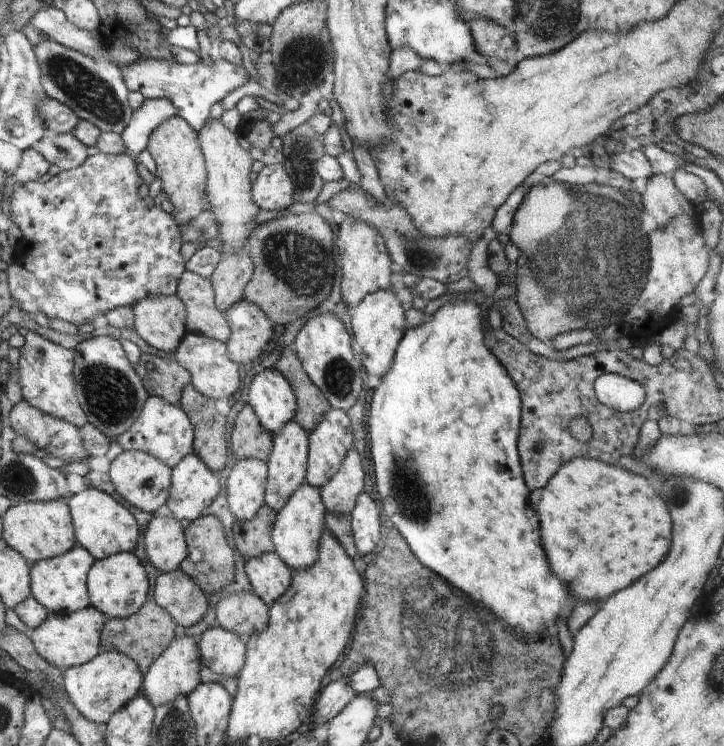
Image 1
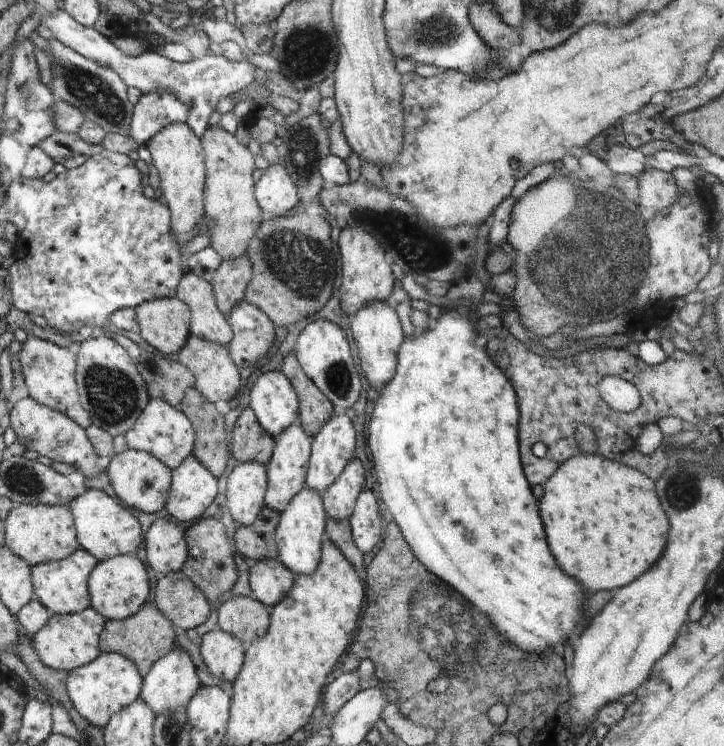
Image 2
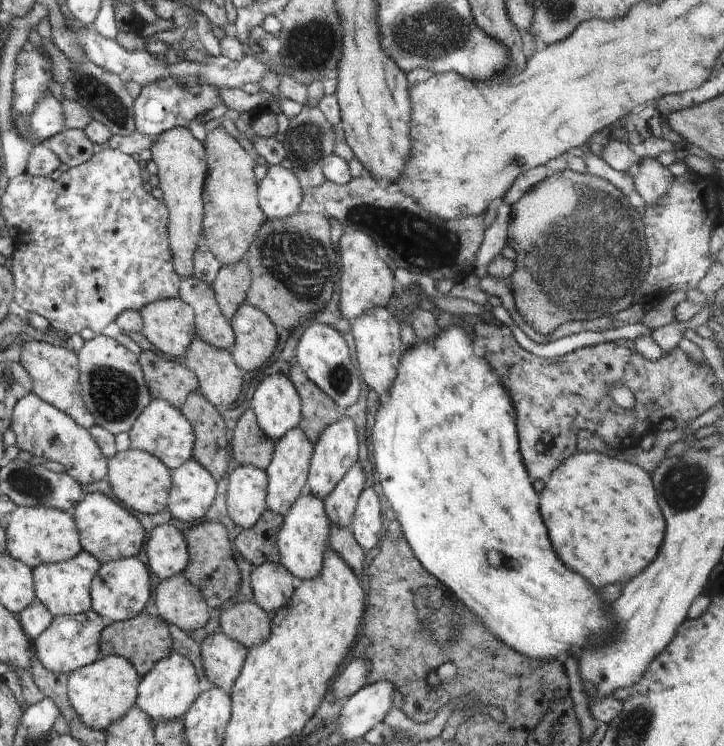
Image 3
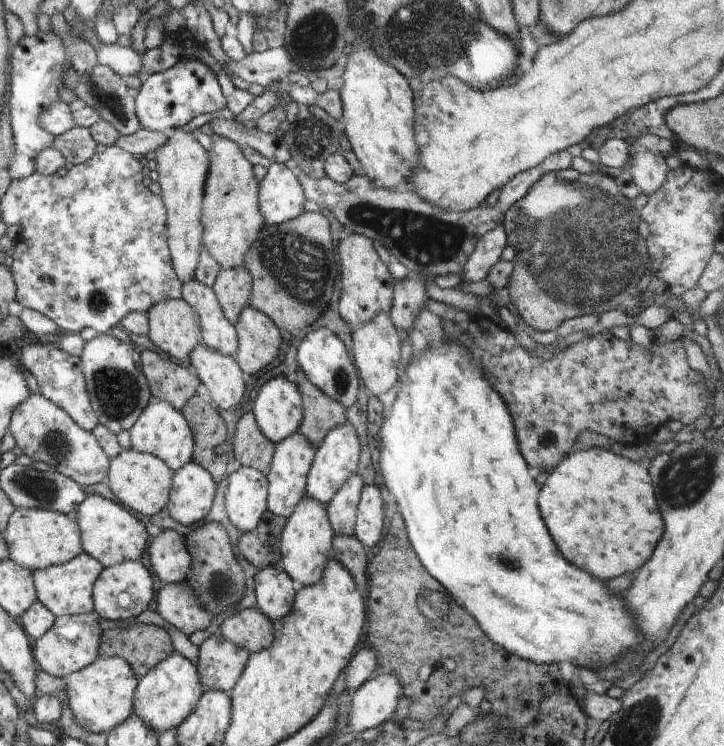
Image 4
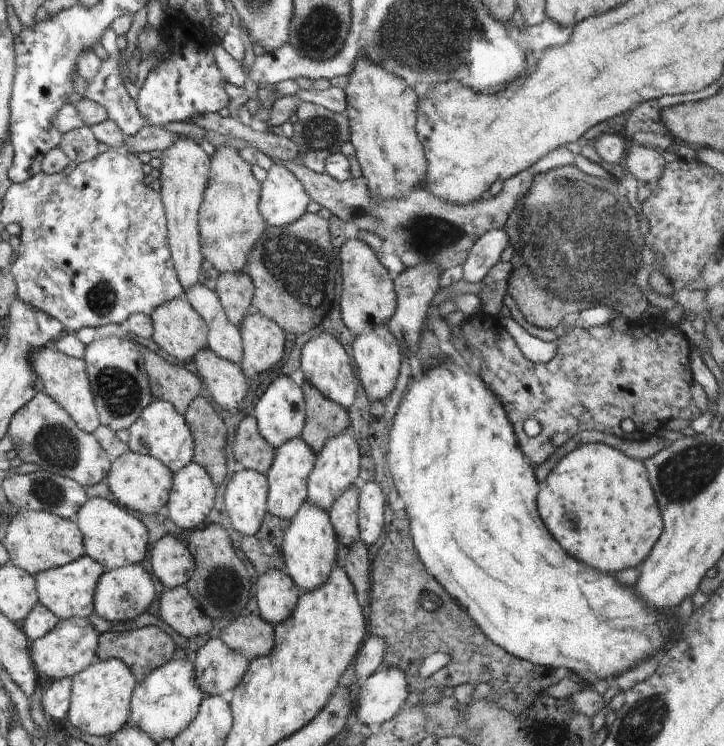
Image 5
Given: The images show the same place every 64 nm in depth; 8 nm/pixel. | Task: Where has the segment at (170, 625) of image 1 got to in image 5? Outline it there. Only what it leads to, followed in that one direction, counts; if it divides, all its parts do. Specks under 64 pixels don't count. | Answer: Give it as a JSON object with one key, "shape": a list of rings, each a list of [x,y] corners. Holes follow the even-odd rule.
{"shape":[[[148,625],[137,630],[122,631],[114,635],[111,632],[99,634],[96,659],[110,660],[110,658],[115,658],[121,660],[128,666],[136,682],[142,682],[142,679],[146,678],[152,670],[170,662],[175,651],[174,642],[170,635],[155,625]]]}

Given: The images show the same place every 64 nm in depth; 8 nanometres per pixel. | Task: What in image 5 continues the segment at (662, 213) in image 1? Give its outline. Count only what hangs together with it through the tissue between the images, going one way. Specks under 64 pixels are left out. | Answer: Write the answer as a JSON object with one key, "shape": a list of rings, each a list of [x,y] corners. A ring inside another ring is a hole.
{"shape":[[[631,142],[628,145],[624,163],[630,174],[638,179],[640,184],[655,184],[664,170],[667,162],[663,151]]]}

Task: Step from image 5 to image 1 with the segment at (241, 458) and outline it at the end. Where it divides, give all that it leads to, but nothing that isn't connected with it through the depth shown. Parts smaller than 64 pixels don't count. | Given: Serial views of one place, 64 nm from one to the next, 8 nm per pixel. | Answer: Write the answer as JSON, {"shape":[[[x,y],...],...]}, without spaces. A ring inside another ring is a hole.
{"shape":[[[246,403],[232,426],[230,444],[238,459],[258,459],[267,463],[272,452],[273,434],[258,420],[252,407]]]}

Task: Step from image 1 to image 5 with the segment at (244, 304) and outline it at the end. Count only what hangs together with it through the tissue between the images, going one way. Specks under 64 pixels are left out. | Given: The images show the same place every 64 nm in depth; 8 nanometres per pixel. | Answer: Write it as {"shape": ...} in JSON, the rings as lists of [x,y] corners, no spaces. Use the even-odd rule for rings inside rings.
{"shape":[[[251,309],[239,328],[242,338],[241,369],[249,379],[272,368],[284,355],[286,339],[276,322]]]}

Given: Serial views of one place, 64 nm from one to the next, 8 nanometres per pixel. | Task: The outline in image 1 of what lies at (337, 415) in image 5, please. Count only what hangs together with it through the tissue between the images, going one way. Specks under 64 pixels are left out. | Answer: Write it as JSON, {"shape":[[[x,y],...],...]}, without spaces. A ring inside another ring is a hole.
{"shape":[[[284,347],[275,369],[284,375],[294,391],[297,402],[295,421],[307,433],[312,432],[330,410],[329,402],[302,370],[297,352],[292,347]]]}

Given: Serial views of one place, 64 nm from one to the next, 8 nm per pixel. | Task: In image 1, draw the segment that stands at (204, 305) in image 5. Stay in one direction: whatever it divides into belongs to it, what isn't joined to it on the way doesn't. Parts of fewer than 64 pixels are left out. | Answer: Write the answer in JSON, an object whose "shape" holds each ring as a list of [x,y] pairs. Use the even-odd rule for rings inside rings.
{"shape":[[[185,270],[175,295],[186,308],[186,333],[202,334],[223,343],[228,342],[231,327],[227,317],[215,304],[210,279]]]}

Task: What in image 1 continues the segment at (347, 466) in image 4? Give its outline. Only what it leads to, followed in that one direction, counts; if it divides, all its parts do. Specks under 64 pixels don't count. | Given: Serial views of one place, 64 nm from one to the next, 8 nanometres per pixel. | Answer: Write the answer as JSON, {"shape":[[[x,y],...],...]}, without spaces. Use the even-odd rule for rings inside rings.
{"shape":[[[333,409],[308,433],[309,447],[305,482],[322,488],[338,472],[346,452],[352,448],[353,432],[348,415]]]}

